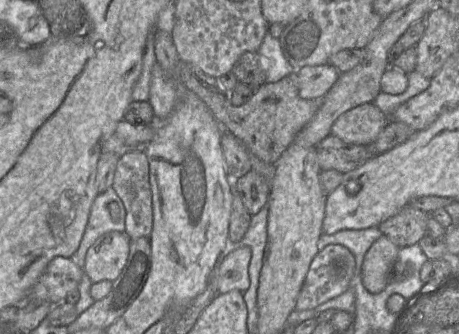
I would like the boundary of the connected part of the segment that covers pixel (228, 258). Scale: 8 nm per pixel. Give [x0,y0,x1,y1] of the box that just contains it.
[217,244,251,294]

